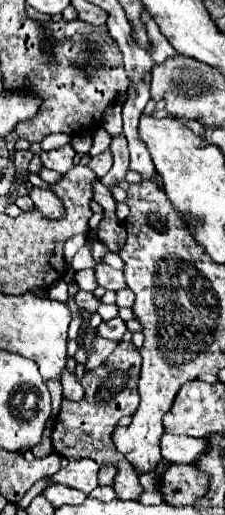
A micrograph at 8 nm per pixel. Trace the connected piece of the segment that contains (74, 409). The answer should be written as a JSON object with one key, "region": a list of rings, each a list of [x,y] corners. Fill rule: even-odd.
{"region":[[[118,343],[118,347],[108,355],[108,359],[92,369],[86,371],[84,377],[80,379],[82,387],[84,387],[84,397],[76,403],[64,403],[62,401],[62,409],[58,413],[58,419],[54,423],[54,431],[52,431],[52,449],[56,455],[68,459],[68,461],[76,461],[76,459],[94,459],[98,465],[114,465],[118,467],[118,475],[114,477],[114,491],[118,499],[138,499],[140,493],[144,491],[138,475],[134,473],[134,467],[130,467],[130,463],[116,451],[114,441],[112,441],[112,431],[118,425],[118,421],[126,415],[132,415],[138,409],[138,379],[140,379],[140,351],[132,345],[132,343]]]}

